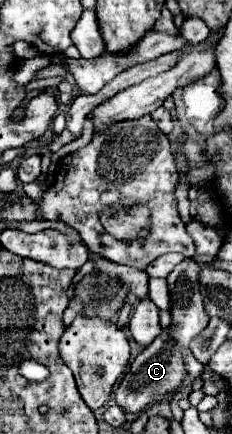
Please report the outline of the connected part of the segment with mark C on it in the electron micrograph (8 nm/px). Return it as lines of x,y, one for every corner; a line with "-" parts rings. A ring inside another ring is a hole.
182,260
170,274
168,274
168,286
172,296
172,326
164,330
130,366
130,370
124,374
118,390
116,390
116,402
120,408
124,408
130,414
138,414
152,404
164,400
164,396
170,396
178,390
178,386
184,382
186,376
186,364
182,362
182,350
190,346
190,340
200,334
208,324
208,314
204,312
200,284
198,284
198,264
194,260

